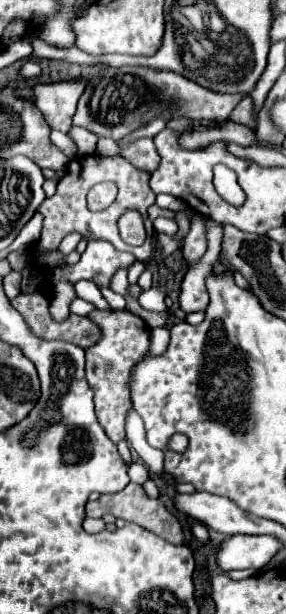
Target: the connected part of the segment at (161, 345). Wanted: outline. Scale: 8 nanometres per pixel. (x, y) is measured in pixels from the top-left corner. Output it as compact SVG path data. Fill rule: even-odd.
M152 328L150 330L150 350L144 358L152 358L152 356L162 354L168 348L168 342L170 342L168 328Z

